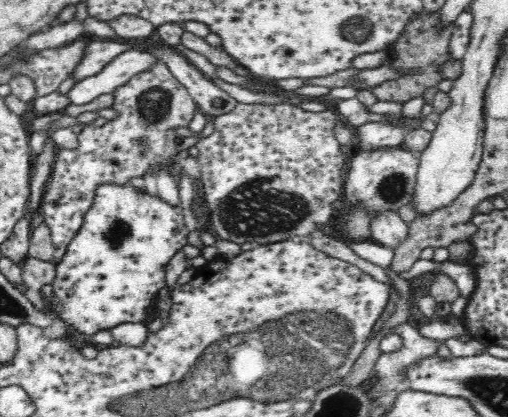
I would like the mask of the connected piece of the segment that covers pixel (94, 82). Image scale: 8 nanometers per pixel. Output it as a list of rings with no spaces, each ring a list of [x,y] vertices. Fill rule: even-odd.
[[[137,49],[121,52],[101,72],[77,81],[70,88],[67,94],[70,104],[81,108],[103,94],[114,94],[114,90],[127,84],[135,73],[151,68],[156,59],[156,55]]]

